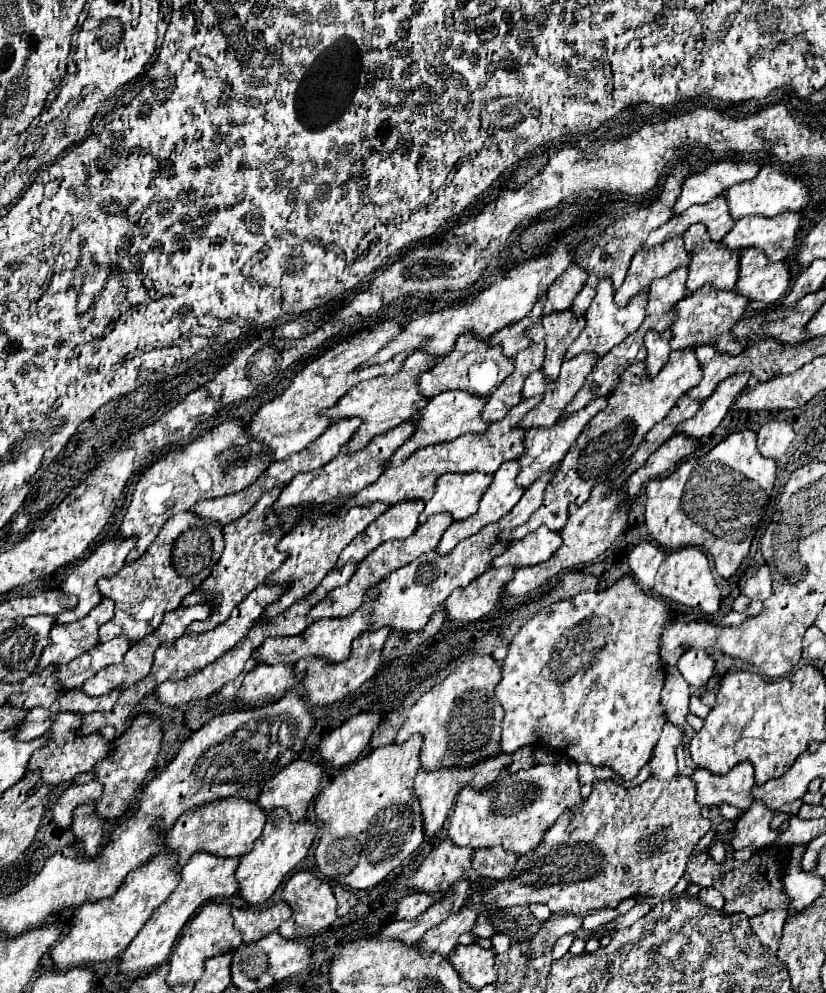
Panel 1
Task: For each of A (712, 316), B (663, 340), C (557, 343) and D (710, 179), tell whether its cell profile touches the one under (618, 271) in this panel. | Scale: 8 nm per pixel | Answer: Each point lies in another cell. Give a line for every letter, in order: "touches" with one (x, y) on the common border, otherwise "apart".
A: apart
B: apart
C: touches (576, 314)
D: touches (679, 194)

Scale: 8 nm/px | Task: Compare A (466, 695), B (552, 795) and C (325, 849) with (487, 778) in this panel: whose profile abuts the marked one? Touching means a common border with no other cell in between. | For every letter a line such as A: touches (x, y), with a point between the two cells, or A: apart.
A: touches (459, 767)
B: touches (456, 799)
C: touches (419, 803)

